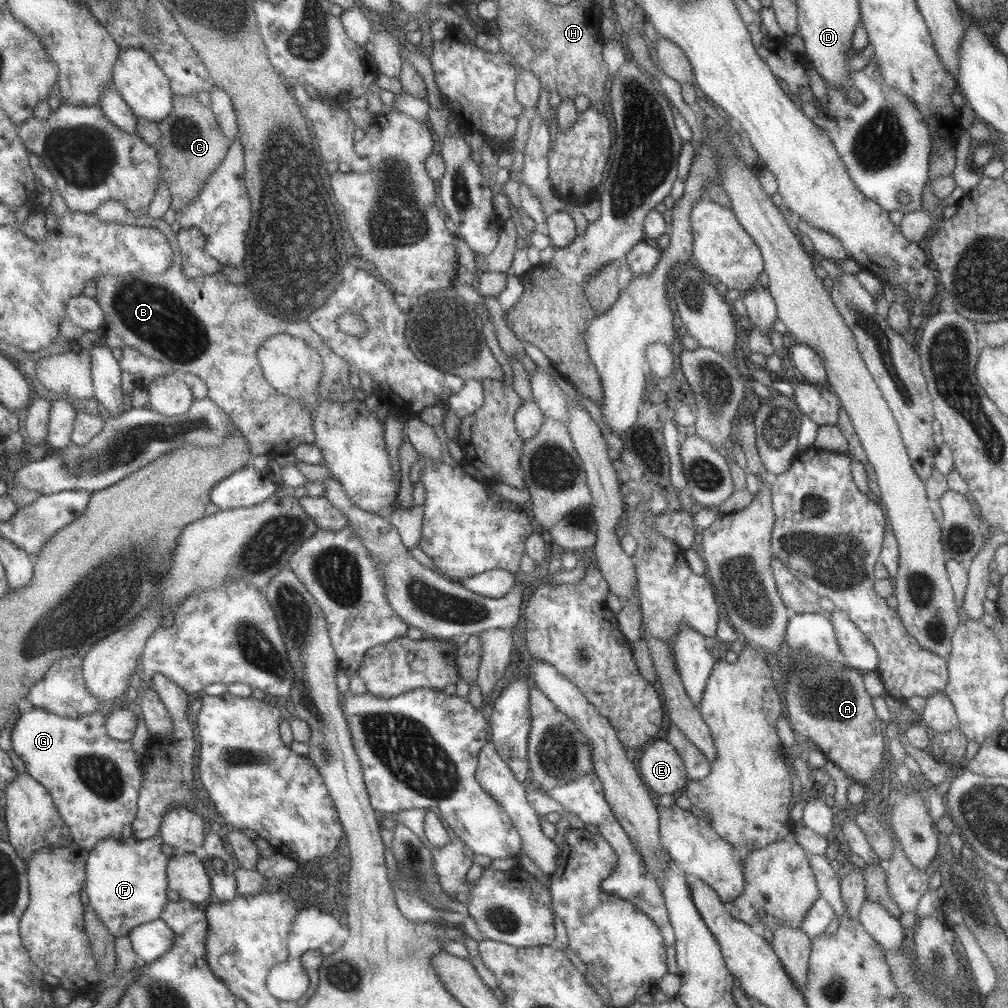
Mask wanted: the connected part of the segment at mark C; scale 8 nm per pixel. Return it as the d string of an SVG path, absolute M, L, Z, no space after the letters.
M175 95L174 110L163 122L158 153L162 174L171 194L171 208L176 212L183 206L193 204L205 184L226 159L231 139L223 133L218 117L212 107L204 105L198 95Z

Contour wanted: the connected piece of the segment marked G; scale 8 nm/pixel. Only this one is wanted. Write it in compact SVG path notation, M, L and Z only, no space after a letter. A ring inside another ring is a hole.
M36 707L33 708L31 712L23 712L23 714L18 716L15 728L13 728L12 744L17 754L24 760L27 773L33 776L40 784L50 789L50 793L54 798L54 804L57 806L63 820L66 820L67 824L70 825L71 834L74 837L75 843L79 844L79 846L91 851L92 848L95 848L103 839L123 839L134 834L134 822L138 818L138 803L143 788L142 769L140 768L133 742L114 740L114 738L110 736L107 713L95 711L83 717L69 718L49 712L44 707Z

